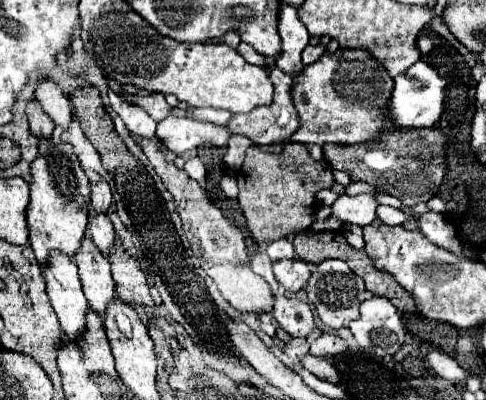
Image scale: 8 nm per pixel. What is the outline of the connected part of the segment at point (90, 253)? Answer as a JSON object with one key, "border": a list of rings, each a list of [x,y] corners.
{"border":[[[85,235],[79,253],[75,253],[75,263],[79,267],[79,279],[91,309],[103,315],[111,299],[115,299],[115,283],[107,257],[97,249],[91,237]]]}

